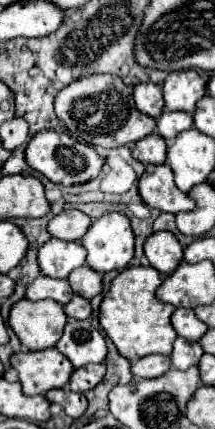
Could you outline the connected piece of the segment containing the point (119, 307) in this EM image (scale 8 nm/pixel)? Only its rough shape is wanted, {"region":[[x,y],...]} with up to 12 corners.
{"region":[[126,268],[110,284],[98,322],[126,360],[170,354],[172,304],[162,276]]}

